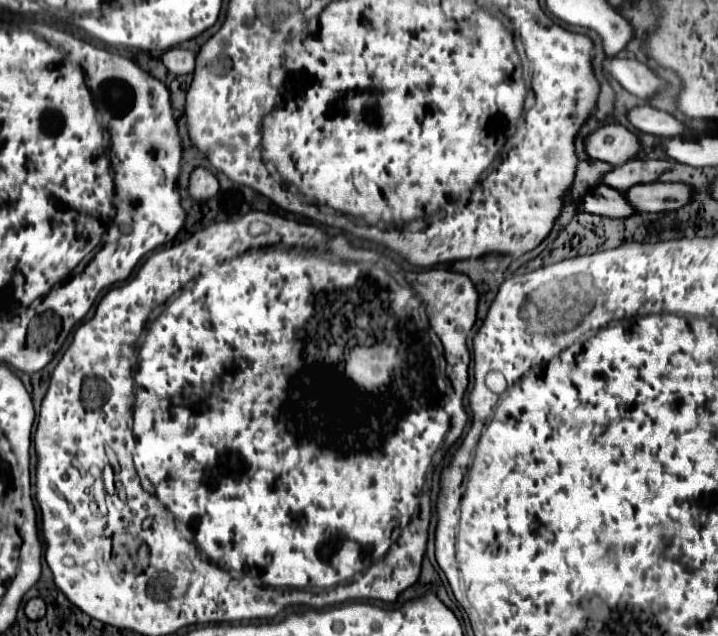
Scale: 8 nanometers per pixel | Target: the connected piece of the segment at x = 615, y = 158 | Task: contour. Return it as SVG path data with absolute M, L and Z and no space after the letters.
M605 125L585 139L585 151L591 159L619 167L639 155L641 143L637 135L623 125Z

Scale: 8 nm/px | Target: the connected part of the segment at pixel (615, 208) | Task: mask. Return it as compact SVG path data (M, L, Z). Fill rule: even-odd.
M599 185L593 191L589 191L583 199L581 211L605 217L631 217L637 213L637 209L629 205L625 193L609 185Z

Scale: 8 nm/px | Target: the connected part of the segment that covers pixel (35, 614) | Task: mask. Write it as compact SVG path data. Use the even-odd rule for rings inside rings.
M39 597L31 599L31 601L25 605L25 615L27 615L29 619L41 619L41 617L45 617L45 601L39 599Z

